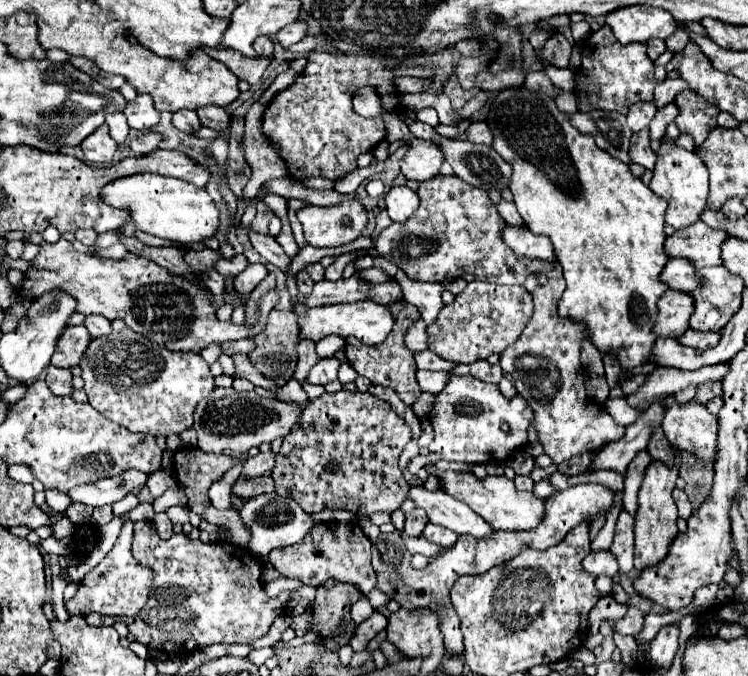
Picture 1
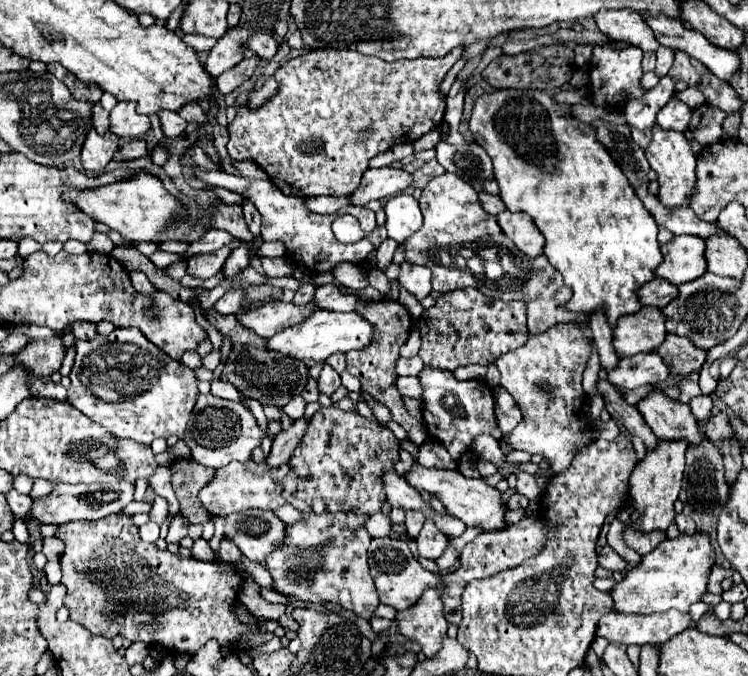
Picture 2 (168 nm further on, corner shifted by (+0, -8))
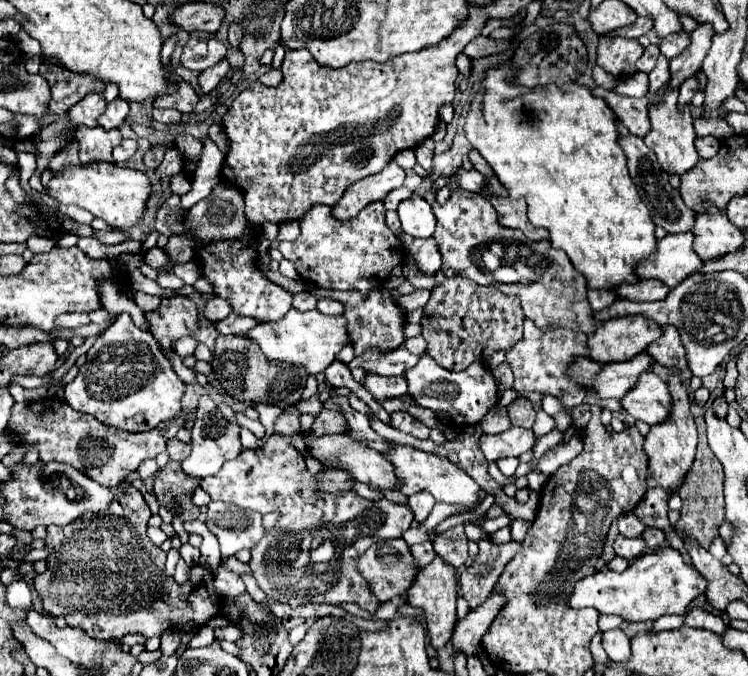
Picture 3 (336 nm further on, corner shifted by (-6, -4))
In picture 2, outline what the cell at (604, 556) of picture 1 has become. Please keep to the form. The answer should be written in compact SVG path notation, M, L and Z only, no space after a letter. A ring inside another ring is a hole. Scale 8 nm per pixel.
M608 545L598 555L598 565L606 567L608 571L624 571L628 567L628 563L612 547L608 547Z

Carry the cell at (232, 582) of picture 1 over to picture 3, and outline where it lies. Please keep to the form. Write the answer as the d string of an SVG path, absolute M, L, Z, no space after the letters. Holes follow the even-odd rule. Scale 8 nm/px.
M130 487L120 501L112 503L112 509L98 515L100 519L78 519L64 527L48 525L46 545L52 547L56 555L48 557L48 571L34 579L34 587L44 601L44 611L48 611L48 615L66 615L70 627L82 627L98 639L122 639L128 633L160 637L166 629L184 629L186 625L202 627L220 617L222 593L214 587L214 573L210 569L194 565L186 583L176 583L174 577L166 575L166 553L146 535L150 515L142 493Z

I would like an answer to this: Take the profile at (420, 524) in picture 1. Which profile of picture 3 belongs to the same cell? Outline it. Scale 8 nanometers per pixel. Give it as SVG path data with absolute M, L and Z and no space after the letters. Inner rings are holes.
M426 491L416 493L416 495L410 495L410 509L412 509L412 513L414 513L414 521L422 523L422 521L428 517L428 513L432 511L434 503L436 503L436 501L434 501L432 495L428 495Z

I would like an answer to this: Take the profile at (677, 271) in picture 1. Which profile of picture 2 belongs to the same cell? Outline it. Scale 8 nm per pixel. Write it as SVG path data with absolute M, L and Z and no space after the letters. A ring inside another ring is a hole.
M654 277L650 283L642 285L638 289L638 299L642 305L646 307L666 307L674 297L678 295L678 287L674 287L672 283L668 283L666 279L660 279L660 277Z

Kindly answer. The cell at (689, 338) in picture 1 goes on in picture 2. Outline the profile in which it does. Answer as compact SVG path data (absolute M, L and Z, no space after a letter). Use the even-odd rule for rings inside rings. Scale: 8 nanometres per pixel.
M668 333L664 343L654 349L666 363L670 363L670 375L688 375L692 371L698 371L706 361L706 351L694 347L694 343L686 337L678 337L674 333Z

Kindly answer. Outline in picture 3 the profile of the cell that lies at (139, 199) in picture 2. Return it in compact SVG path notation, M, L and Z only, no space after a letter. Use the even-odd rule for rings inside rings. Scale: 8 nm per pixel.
M90 163L84 167L66 167L50 181L50 195L66 205L78 205L90 211L94 217L104 219L114 229L134 227L144 219L146 203L152 193L152 183L146 173L120 167L112 163Z

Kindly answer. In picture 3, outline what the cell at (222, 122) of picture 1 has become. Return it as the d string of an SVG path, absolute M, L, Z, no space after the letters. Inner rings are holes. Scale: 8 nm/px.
M180 81L180 91L176 95L166 95L166 97L156 99L154 107L174 107L180 113L192 113L198 101L200 101L200 97L192 89L192 85L186 81Z

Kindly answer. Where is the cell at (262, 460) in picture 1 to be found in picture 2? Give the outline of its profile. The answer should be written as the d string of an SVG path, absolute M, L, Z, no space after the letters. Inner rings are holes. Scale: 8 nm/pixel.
M298 419L290 429L276 435L276 439L272 441L272 451L268 455L270 467L278 467L280 463L290 461L290 455L302 441L302 435L306 435L306 427L308 427L308 419Z

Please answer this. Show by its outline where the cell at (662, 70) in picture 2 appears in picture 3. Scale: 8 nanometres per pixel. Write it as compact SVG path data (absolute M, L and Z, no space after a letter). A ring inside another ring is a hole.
M660 55L658 57L658 63L656 63L656 67L648 73L648 77L650 77L650 91L658 91L668 79L670 79L670 71L668 71L668 59L664 57L664 55Z

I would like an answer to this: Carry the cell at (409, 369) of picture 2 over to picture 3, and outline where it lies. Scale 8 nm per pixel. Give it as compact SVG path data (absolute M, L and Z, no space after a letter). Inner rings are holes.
M402 345L396 351L388 351L388 355L376 355L376 351L368 351L368 355L354 359L354 367L362 367L366 373L396 377L396 375L404 375L418 361L420 357L412 355Z

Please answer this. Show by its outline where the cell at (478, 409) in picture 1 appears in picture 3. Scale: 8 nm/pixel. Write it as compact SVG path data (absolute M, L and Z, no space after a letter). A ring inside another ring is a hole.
M422 355L418 365L406 371L406 379L408 379L408 393L414 397L418 405L446 413L450 417L450 423L458 429L480 423L480 419L498 403L498 385L494 381L492 371L486 369L484 363L472 363L464 371L452 373L440 367L430 355Z

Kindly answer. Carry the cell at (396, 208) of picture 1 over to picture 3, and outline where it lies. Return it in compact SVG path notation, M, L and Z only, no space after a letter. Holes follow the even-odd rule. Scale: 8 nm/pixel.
M412 195L398 205L398 217L402 223L402 231L412 237L432 237L436 219L432 207L420 195Z

